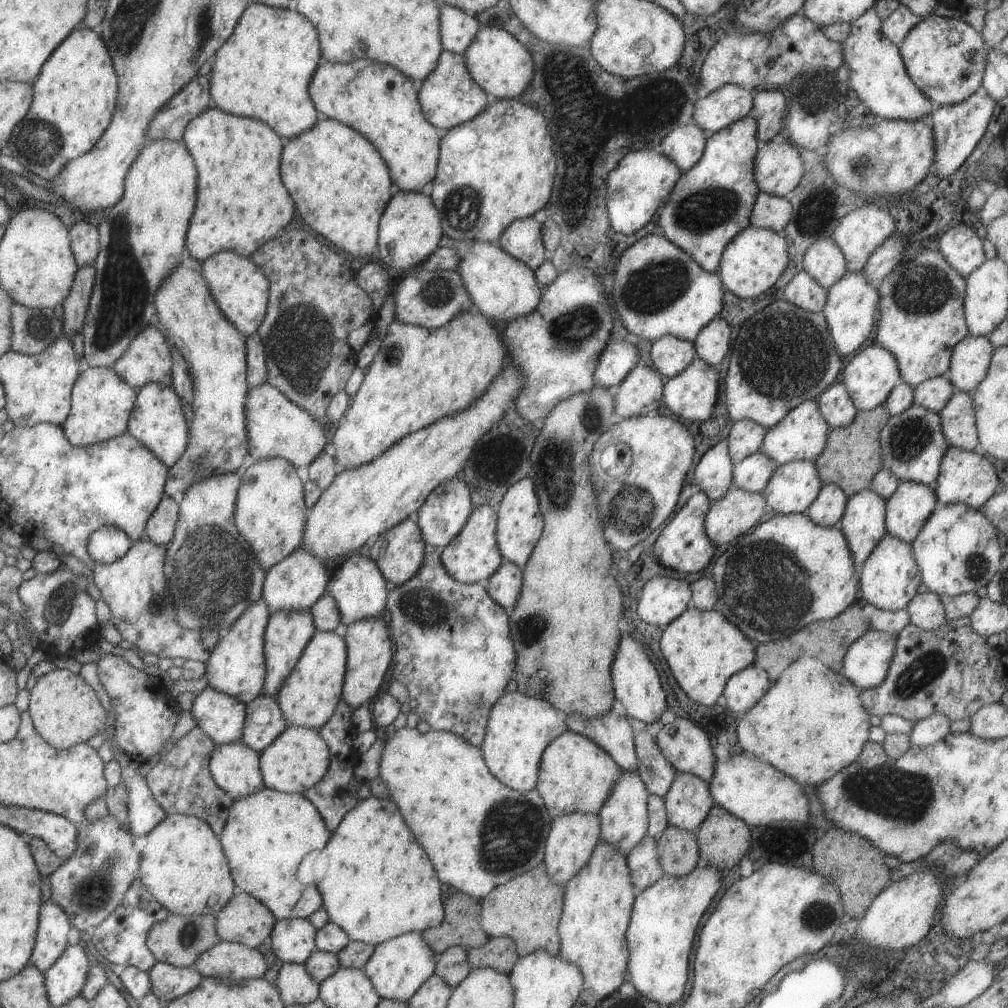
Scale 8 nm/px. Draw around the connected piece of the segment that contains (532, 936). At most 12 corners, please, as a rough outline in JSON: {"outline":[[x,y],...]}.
{"outline":[[543,862],[481,900],[480,927],[519,957],[557,956],[563,886]]}

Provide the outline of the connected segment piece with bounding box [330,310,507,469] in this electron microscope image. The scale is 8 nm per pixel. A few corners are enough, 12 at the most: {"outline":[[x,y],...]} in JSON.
{"outline":[[463,311],[393,320],[331,436],[340,469],[466,409],[506,363]]}

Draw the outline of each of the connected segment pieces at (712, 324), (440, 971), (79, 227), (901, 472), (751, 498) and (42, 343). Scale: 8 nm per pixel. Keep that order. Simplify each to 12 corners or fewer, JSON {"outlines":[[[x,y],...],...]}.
{"outlines":[[[718,314],[693,342],[700,359],[717,366],[729,352],[730,326]],[[466,950],[440,954],[434,973],[454,989],[471,969]],[[88,218],[68,230],[78,267],[91,267],[98,253],[98,230]],[[919,405],[879,431],[882,466],[933,486],[949,444]],[[731,488],[711,502],[705,534],[734,542],[767,511],[762,493]],[[10,306],[10,350],[36,355],[62,332],[53,309]]]}

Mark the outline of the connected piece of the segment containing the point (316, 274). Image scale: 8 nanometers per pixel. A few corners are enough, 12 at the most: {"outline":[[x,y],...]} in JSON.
{"outline":[[307,230],[250,257],[269,283],[266,381],[324,422],[377,320]]}

